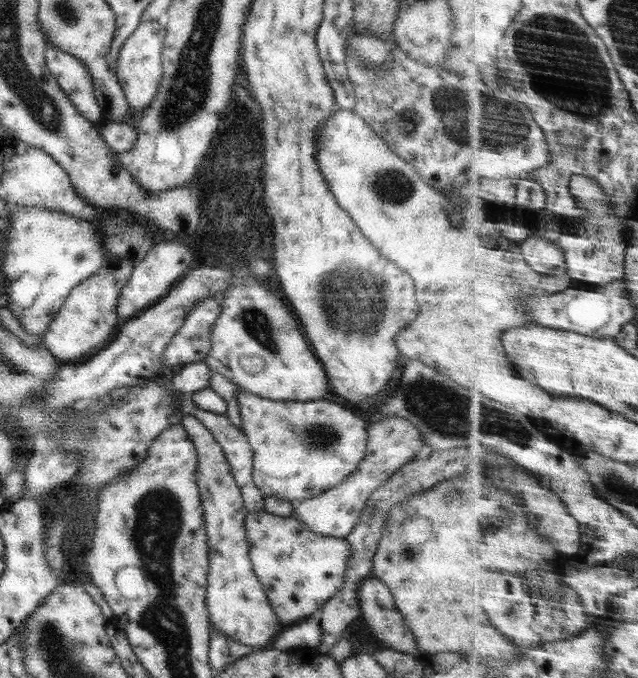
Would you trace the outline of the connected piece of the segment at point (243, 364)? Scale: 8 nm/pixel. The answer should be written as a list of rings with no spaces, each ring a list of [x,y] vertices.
[[[236,272],[236,276],[232,276],[232,285],[224,289],[224,296],[220,300],[222,311],[210,327],[211,349],[203,361],[212,371],[226,377],[239,389],[268,400],[299,403],[315,401],[326,394],[328,379],[323,364],[313,353],[305,333],[298,329],[298,320],[294,320],[290,308],[286,310],[286,304],[278,300],[270,288],[260,284],[250,274]]]

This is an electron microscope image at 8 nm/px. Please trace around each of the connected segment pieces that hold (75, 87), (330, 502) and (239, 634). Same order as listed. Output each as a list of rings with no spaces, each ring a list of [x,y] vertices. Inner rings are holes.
[[[50,44],[46,45],[45,61],[56,82],[82,116],[94,123],[102,120],[88,67],[72,53],[66,53]]]
[[[398,416],[377,419],[374,424],[368,425],[366,452],[352,477],[318,496],[297,502],[290,515],[320,535],[344,539],[358,523],[372,492],[386,484],[387,479],[403,464],[425,454],[425,449],[427,446],[422,431],[410,420]]]
[[[183,416],[181,425],[194,444],[198,454],[195,482],[200,490],[208,536],[208,585],[206,585],[206,608],[211,629],[233,638],[255,650],[266,648],[276,634],[284,630],[278,615],[272,610],[263,585],[256,578],[249,557],[249,544],[245,533],[246,507],[240,488],[230,472],[230,464],[214,435],[195,417]]]

